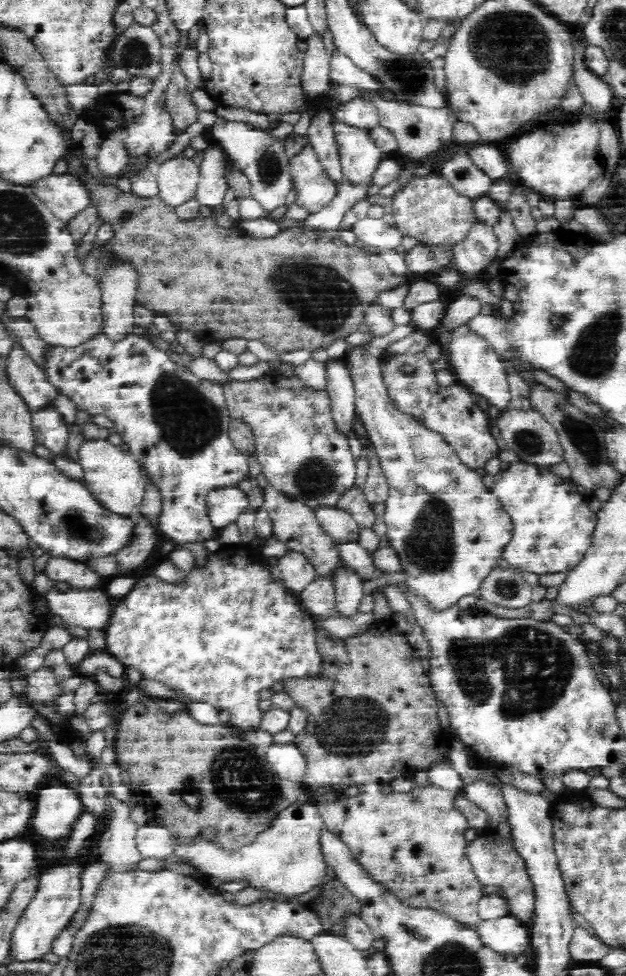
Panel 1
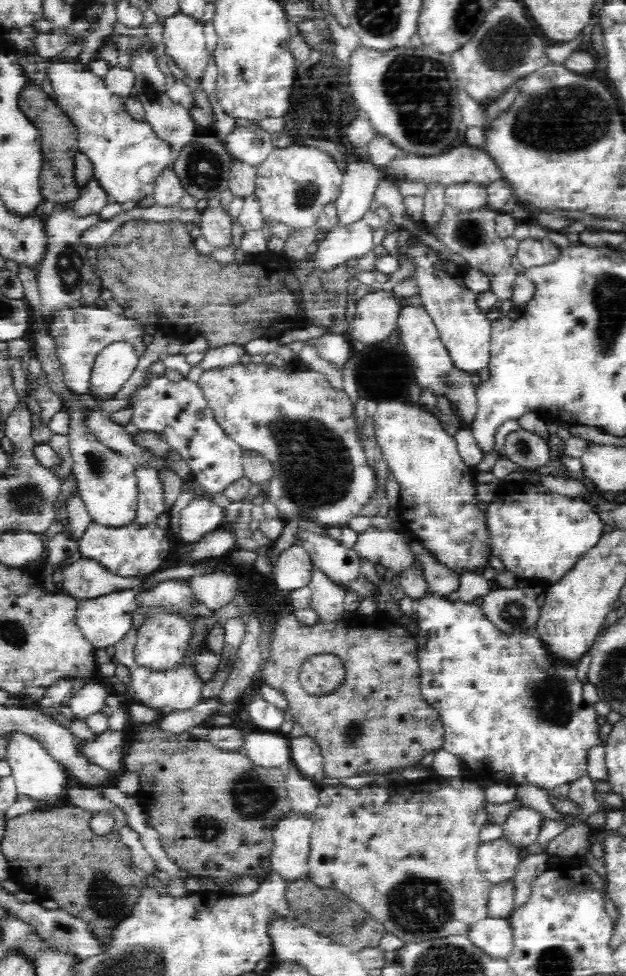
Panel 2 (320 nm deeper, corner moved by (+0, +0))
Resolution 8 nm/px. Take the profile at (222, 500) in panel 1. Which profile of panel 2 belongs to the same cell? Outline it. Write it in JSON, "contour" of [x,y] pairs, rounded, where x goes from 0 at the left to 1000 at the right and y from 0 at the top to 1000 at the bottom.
{"contour":[[[310,508],[297,520],[288,523],[284,558],[313,557],[329,547],[342,545],[358,537],[358,522],[334,508]]]}

